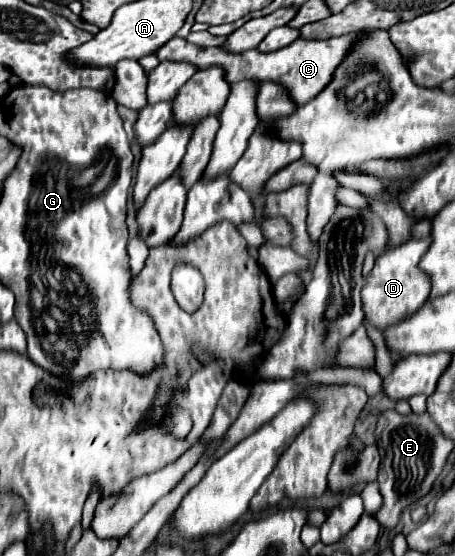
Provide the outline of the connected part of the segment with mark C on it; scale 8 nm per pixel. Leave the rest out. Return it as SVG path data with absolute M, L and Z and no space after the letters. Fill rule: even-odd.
M347 34L339 38L327 38L327 40L303 40L299 38L291 46L285 46L277 52L259 52L259 50L247 50L247 52L229 52L225 48L205 48L197 44L189 44L185 38L171 38L167 46L161 46L155 56L159 60L175 60L175 62L191 62L199 70L209 68L209 66L221 66L227 74L227 80L235 78L259 78L263 80L275 80L283 84L289 90L289 96L301 106L311 102L333 78L335 66L347 58L347 50L355 46L355 42L361 38L361 34Z

